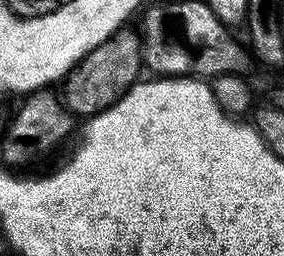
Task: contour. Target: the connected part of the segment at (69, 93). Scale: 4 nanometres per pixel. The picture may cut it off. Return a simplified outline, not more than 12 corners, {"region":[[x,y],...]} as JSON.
{"region":[[120,30],[62,81],[72,115],[112,108],[140,79],[141,44]]}

